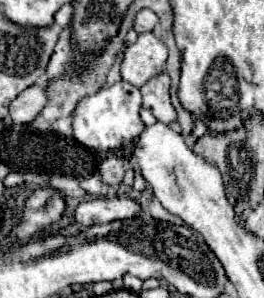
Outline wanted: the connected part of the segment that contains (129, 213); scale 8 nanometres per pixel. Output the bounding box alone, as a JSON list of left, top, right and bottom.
[74,199,140,227]

